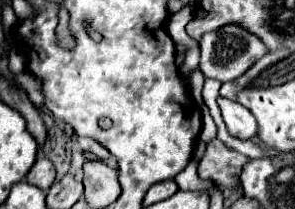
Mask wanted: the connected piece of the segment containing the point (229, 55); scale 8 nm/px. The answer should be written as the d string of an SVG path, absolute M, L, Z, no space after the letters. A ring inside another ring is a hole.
M223 27L219 31L211 31L209 35L203 35L201 39L201 61L199 61L199 71L209 77L217 79L221 83L225 81L235 81L241 77L257 59L261 59L267 53L263 43L255 39L249 31L243 31L241 27Z

